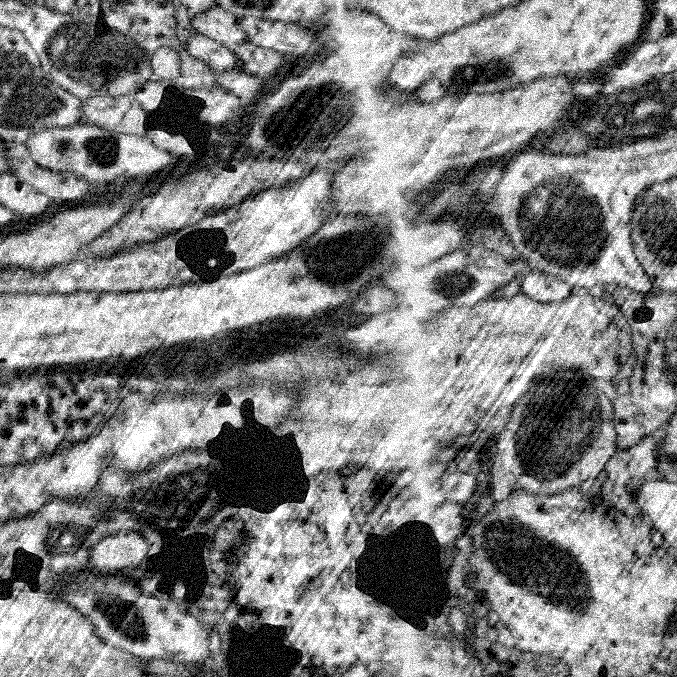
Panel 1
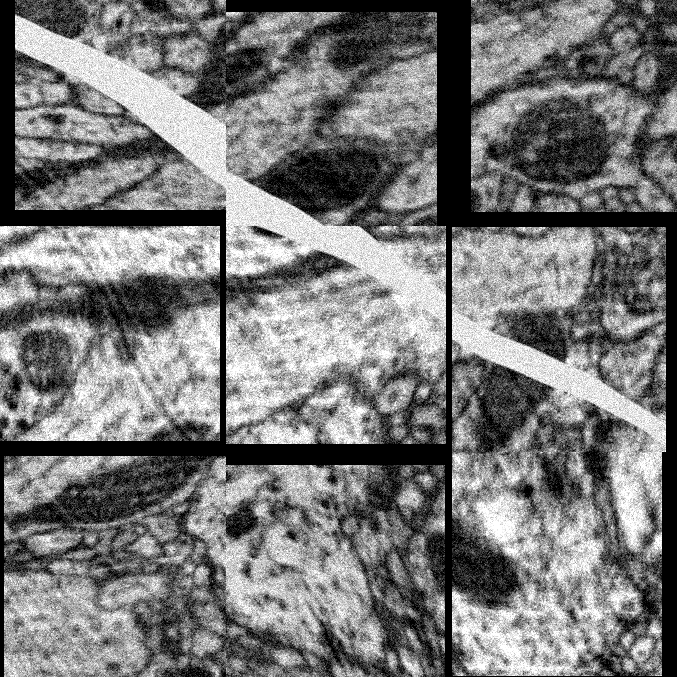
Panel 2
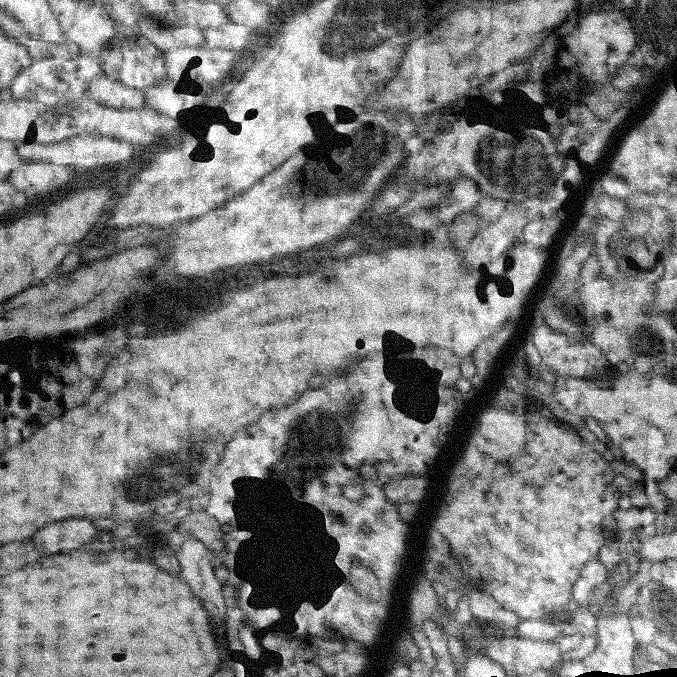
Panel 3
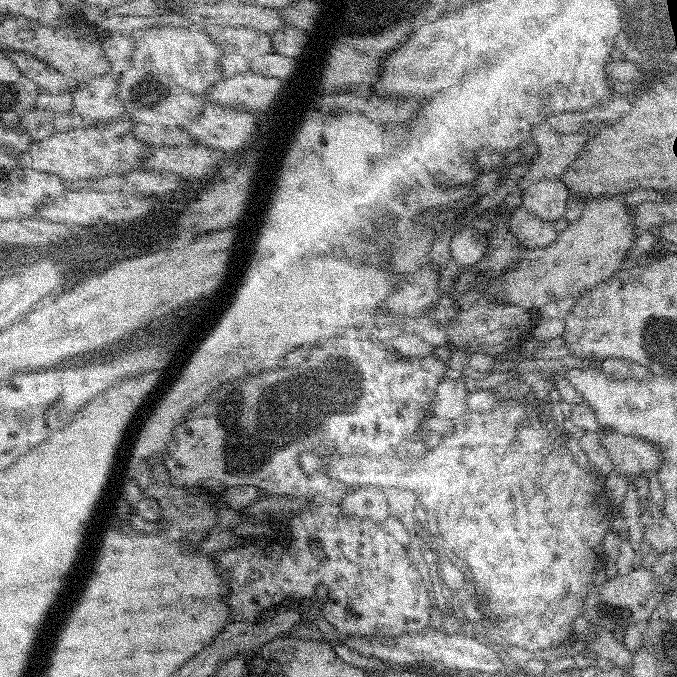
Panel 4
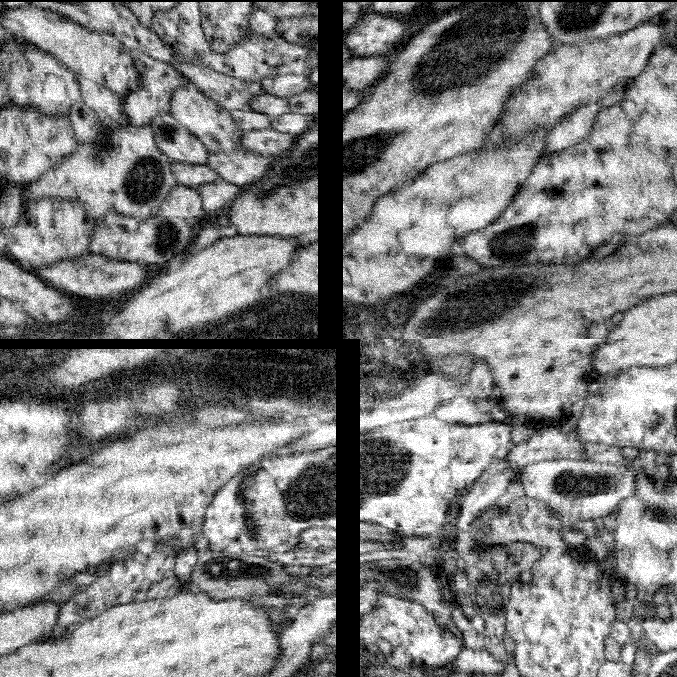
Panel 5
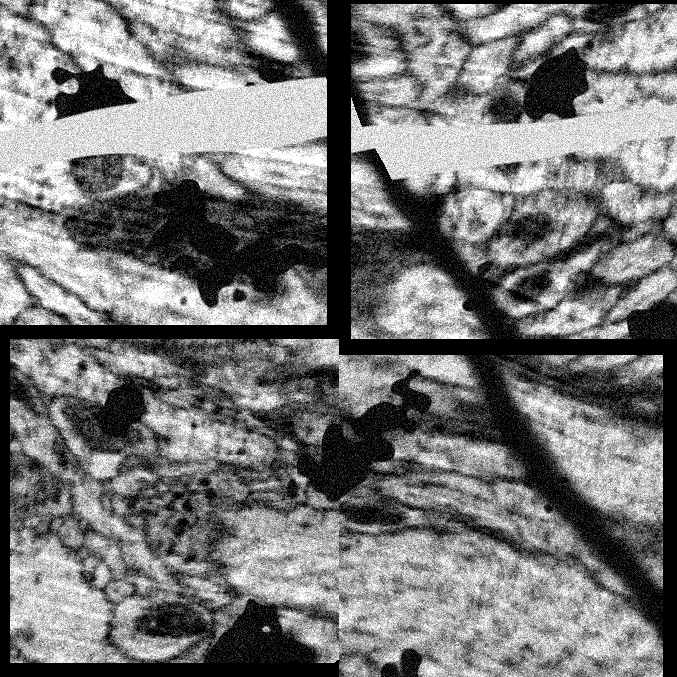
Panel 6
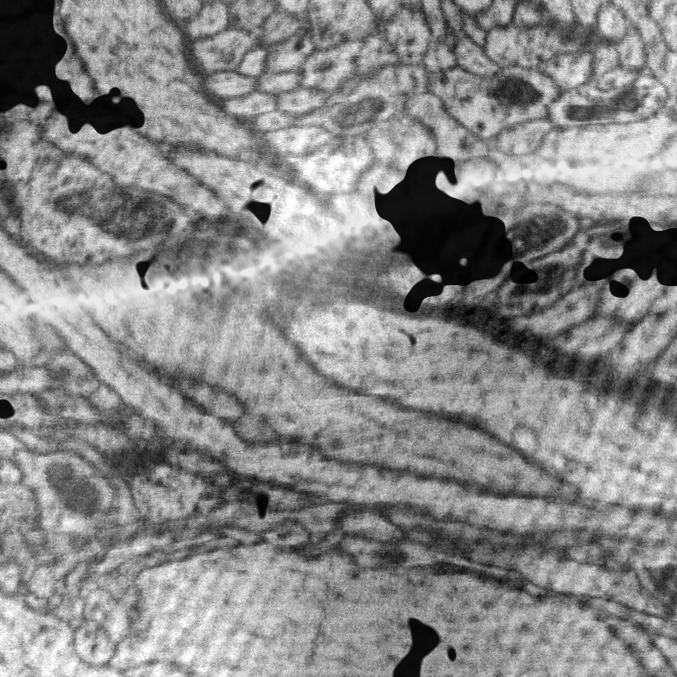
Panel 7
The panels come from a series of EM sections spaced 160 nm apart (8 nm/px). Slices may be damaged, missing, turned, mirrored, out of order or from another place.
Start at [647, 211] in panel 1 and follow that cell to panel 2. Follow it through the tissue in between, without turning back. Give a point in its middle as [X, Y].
[658, 161]

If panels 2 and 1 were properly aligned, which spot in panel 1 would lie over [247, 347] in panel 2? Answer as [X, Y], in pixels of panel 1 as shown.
[299, 391]

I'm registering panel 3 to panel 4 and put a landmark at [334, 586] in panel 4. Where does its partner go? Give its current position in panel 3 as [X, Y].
[378, 604]

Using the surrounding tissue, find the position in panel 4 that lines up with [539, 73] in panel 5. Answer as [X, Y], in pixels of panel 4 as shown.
[463, 15]

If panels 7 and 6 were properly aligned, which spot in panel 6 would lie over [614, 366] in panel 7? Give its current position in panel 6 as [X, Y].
[538, 377]

